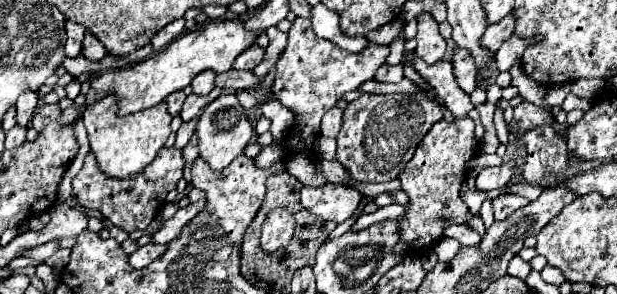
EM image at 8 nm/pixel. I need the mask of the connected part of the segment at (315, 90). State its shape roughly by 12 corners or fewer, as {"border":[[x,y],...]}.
{"border":[[295,17],[271,91],[287,151],[317,157],[321,117],[375,77],[389,47],[343,51]]}

